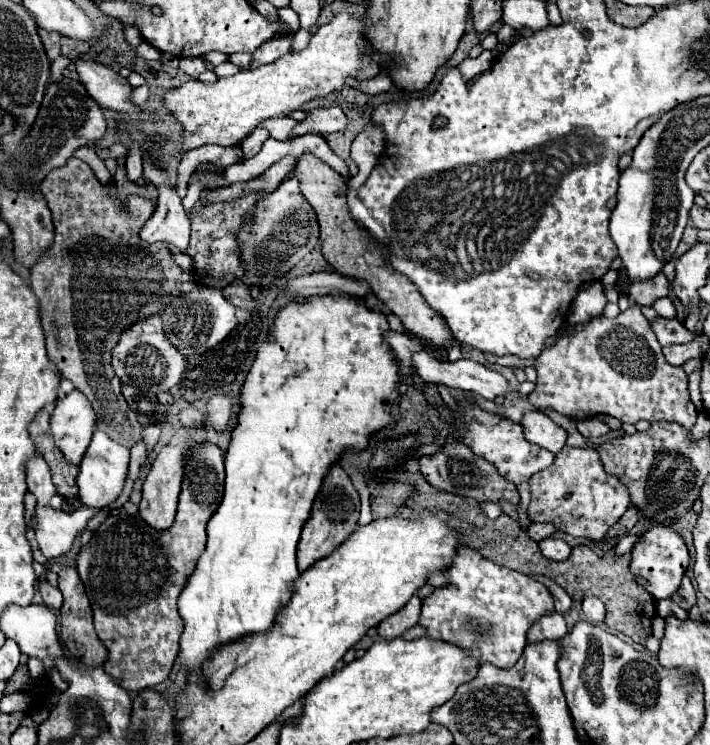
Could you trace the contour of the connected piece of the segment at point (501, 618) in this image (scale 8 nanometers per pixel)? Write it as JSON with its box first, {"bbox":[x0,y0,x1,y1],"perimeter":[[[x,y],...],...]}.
{"bbox":[420,546,554,668],"perimeter":[[[468,546],[458,550],[448,568],[448,580],[450,586],[436,588],[434,594],[422,602],[420,624],[426,626],[430,638],[468,648],[480,662],[512,668],[526,646],[526,632],[530,626],[542,614],[554,612],[554,598],[542,582],[498,566]]]}

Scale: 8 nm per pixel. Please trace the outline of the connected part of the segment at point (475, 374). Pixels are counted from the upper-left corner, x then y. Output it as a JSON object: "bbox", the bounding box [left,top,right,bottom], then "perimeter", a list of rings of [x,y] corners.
{"bbox":[412,352,535,400],"perimeter":[[[414,352],[412,354],[412,366],[416,370],[416,374],[424,380],[424,382],[440,382],[440,384],[446,384],[446,386],[452,386],[452,388],[462,388],[462,390],[470,390],[474,394],[480,394],[484,396],[486,400],[494,400],[498,396],[506,396],[510,392],[516,392],[520,396],[528,396],[532,390],[535,388],[535,383],[530,381],[524,381],[516,390],[510,388],[508,380],[500,374],[500,372],[494,372],[494,370],[488,370],[484,368],[482,364],[478,362],[472,362],[472,360],[456,360],[456,362],[438,362],[436,358],[432,358],[428,352]]]}

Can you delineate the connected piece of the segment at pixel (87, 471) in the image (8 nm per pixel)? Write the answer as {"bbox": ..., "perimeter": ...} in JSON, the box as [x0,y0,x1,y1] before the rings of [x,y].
{"bbox":[76,429,130,508],"perimeter":[[[96,429],[92,442],[80,462],[80,474],[76,478],[80,502],[92,508],[110,506],[124,488],[124,480],[128,476],[128,464],[130,464],[130,450],[126,446],[120,446],[120,442],[114,442],[104,432]]]}

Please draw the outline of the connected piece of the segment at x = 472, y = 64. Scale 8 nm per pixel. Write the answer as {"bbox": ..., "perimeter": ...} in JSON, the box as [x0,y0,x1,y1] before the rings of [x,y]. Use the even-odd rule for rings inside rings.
{"bbox":[460,50,494,80],"perimeter":[[[484,50],[478,58],[466,58],[460,64],[460,70],[462,70],[462,74],[464,74],[466,80],[474,80],[476,76],[488,72],[492,68],[492,64],[494,64],[494,54],[488,52],[488,50]]]}

